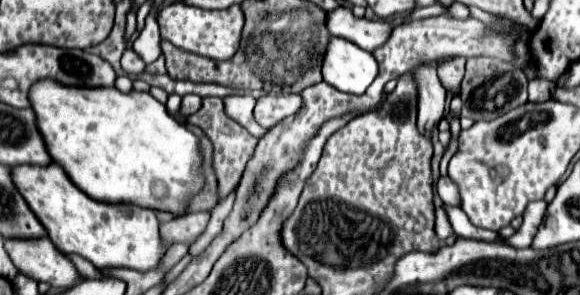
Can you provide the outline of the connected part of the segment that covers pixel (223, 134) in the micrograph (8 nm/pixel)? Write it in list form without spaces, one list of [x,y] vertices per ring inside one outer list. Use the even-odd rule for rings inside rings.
[[[204,98],[202,108],[190,116],[190,124],[200,126],[214,144],[214,170],[218,176],[218,190],[220,190],[220,198],[226,198],[226,194],[232,188],[236,188],[236,184],[240,182],[244,168],[254,154],[258,138],[254,138],[246,128],[242,128],[238,122],[226,116],[222,98]]]

